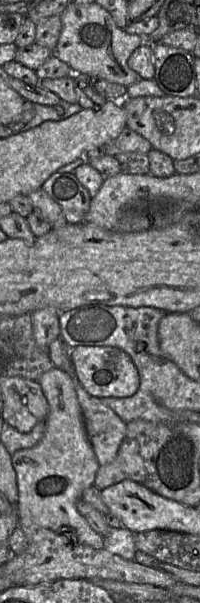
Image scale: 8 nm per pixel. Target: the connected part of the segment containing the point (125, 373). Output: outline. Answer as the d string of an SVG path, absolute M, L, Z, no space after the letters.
M77 346L71 349L70 359L74 377L83 389L97 398L126 398L139 389L140 377L131 357L123 350L110 346Z

